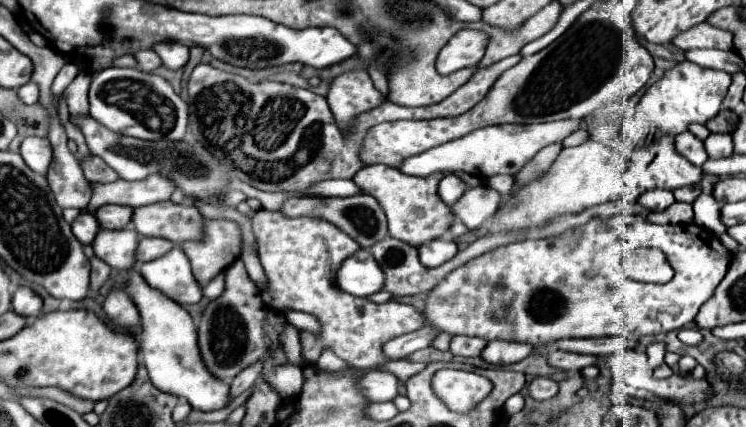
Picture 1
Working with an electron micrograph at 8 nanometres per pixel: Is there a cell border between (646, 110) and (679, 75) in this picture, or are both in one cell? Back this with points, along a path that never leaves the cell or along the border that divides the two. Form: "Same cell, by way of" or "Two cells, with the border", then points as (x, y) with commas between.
Same cell, by way of (668, 93)

